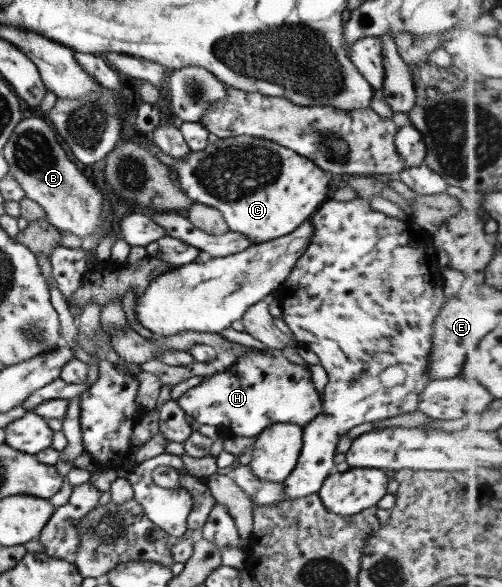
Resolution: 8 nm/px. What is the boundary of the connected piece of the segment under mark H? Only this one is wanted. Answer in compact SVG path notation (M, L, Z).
M247 349L225 370L204 376L199 385L187 389L176 402L187 416L200 425L217 427L222 436L254 437L277 422L307 425L322 409L319 400L308 369L287 361L279 350L259 354Z

